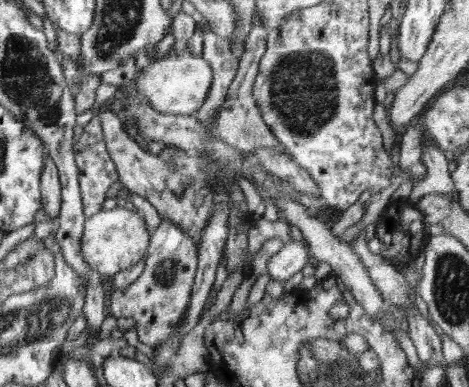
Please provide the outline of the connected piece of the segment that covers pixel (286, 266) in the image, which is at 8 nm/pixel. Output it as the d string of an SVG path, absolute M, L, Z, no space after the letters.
M301 240L287 242L269 260L267 274L270 278L286 282L305 266L308 266L309 254L310 249Z

